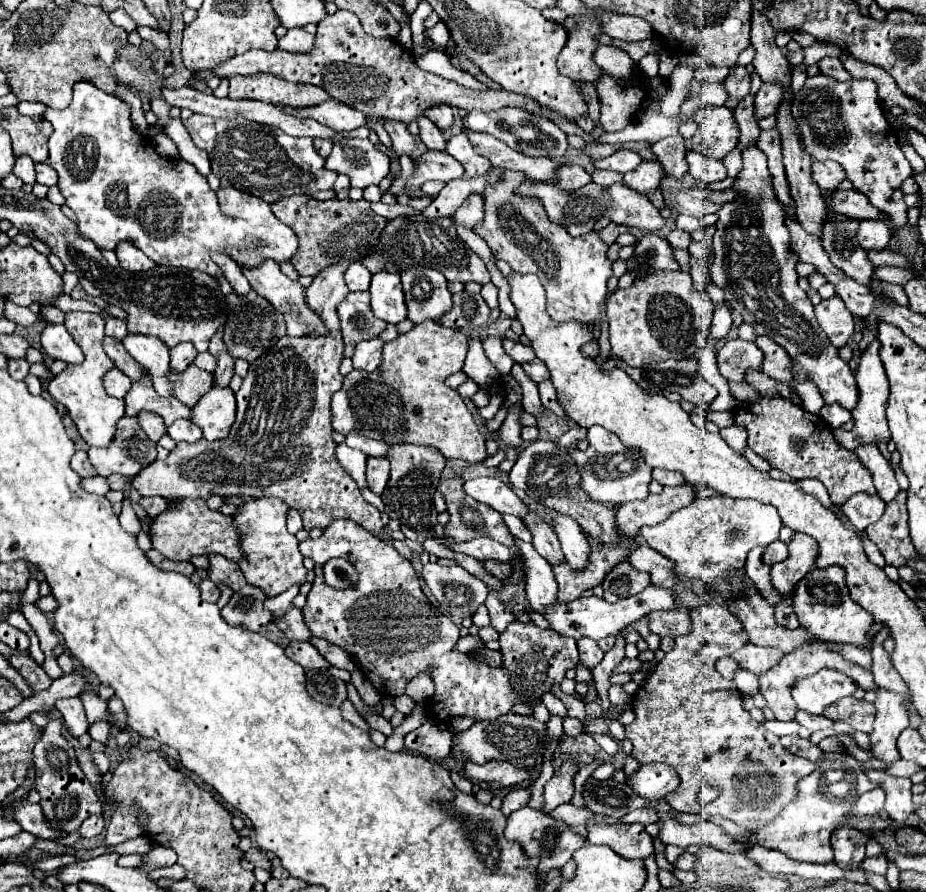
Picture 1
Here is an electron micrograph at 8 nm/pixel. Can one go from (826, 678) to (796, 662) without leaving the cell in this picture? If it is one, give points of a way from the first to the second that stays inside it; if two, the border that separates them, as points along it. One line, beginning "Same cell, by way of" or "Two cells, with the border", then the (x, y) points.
Two cells, with the border (798, 710), (791, 689), (799, 677), (816, 673), (825, 667), (835, 668), (839, 671), (844, 671), (858, 686)

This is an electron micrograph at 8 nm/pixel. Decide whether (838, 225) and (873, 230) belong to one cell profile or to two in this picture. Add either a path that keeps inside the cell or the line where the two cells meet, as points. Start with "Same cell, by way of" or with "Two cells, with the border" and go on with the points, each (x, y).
Two cells, with the border (857, 220), (858, 229), (856, 232), (856, 240), (859, 242), (859, 245), (861, 245), (861, 247), (863, 247), (864, 250), (866, 250)

